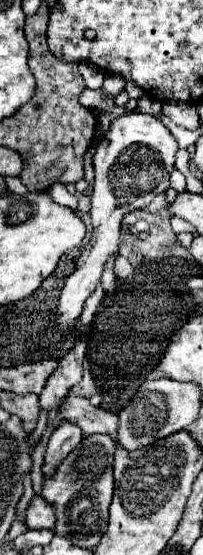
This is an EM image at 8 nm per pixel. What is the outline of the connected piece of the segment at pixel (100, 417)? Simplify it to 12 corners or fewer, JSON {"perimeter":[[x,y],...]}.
{"perimeter":[[69,394],[57,424],[71,420],[83,432],[117,440],[119,418]]}

